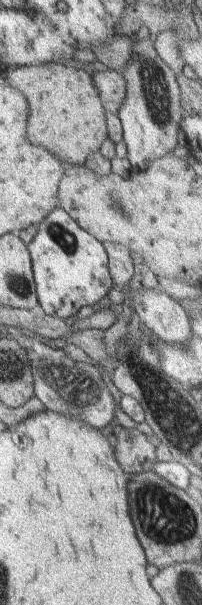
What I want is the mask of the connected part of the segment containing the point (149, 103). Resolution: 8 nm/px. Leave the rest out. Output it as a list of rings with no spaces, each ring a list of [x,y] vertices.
[[[153,39],[132,42],[133,52],[124,74],[127,83],[127,96],[121,110],[116,113],[123,127],[123,141],[126,144],[127,158],[134,170],[144,171],[150,163],[159,160],[168,154],[174,153],[178,145],[178,130],[182,106],[180,106],[180,88],[175,73],[162,61],[154,49]]]

